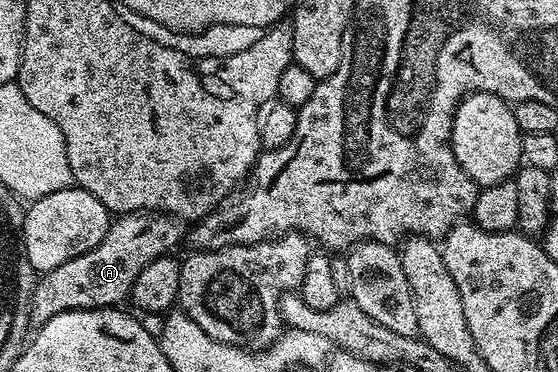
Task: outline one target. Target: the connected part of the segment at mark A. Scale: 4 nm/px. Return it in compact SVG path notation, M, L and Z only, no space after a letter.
M137 211L123 213L118 216L108 227L103 240L93 249L73 257L73 261L65 261L65 265L57 265L57 269L42 272L34 284L38 290L35 295L34 312L30 322L35 325L48 323L53 317L57 317L66 311L84 311L85 309L97 309L98 307L119 307L130 296L133 289L133 281L137 281L141 269L153 261L164 258L174 249L178 243L182 244L185 239L185 227L178 219L169 215Z

